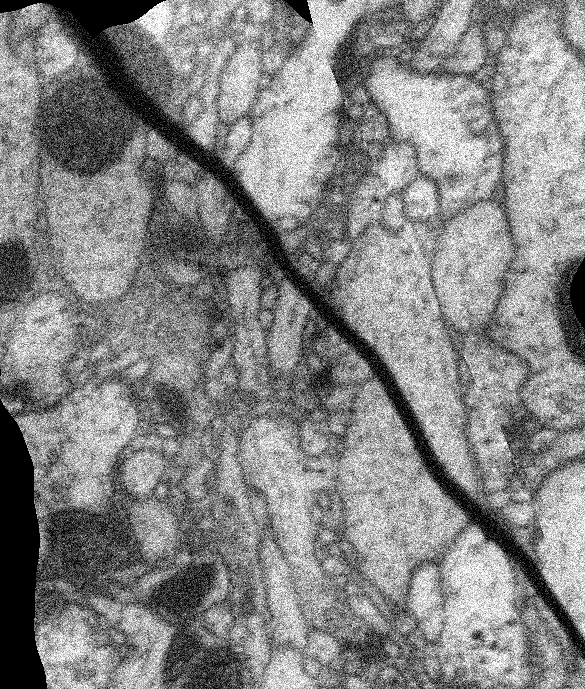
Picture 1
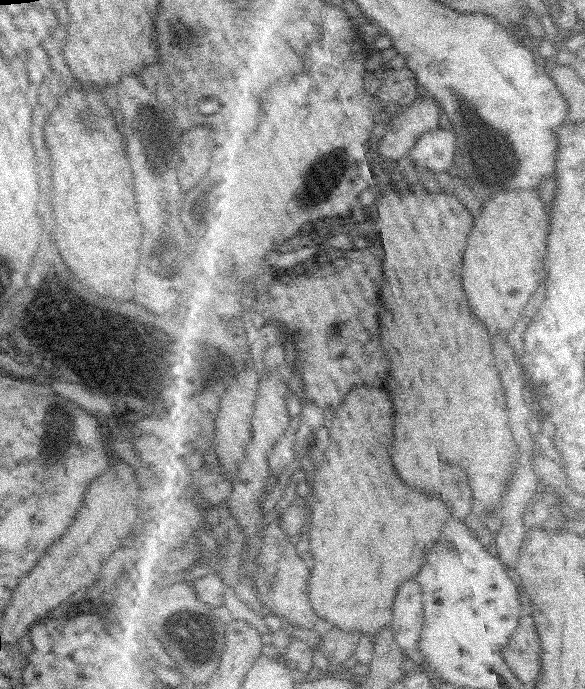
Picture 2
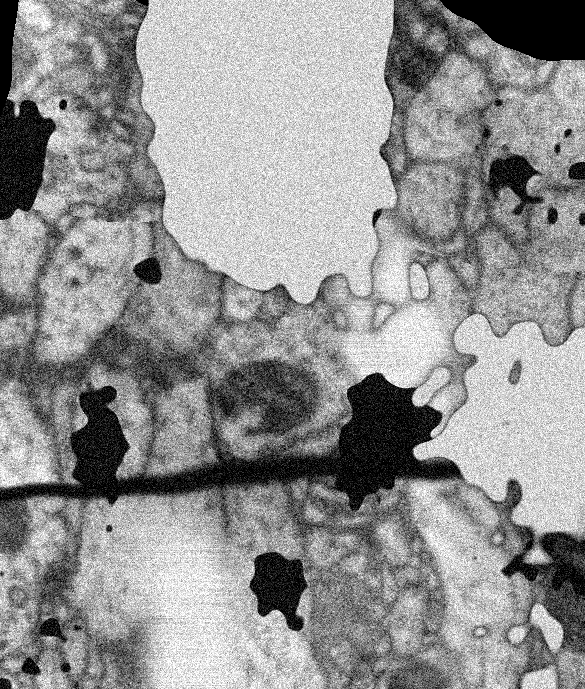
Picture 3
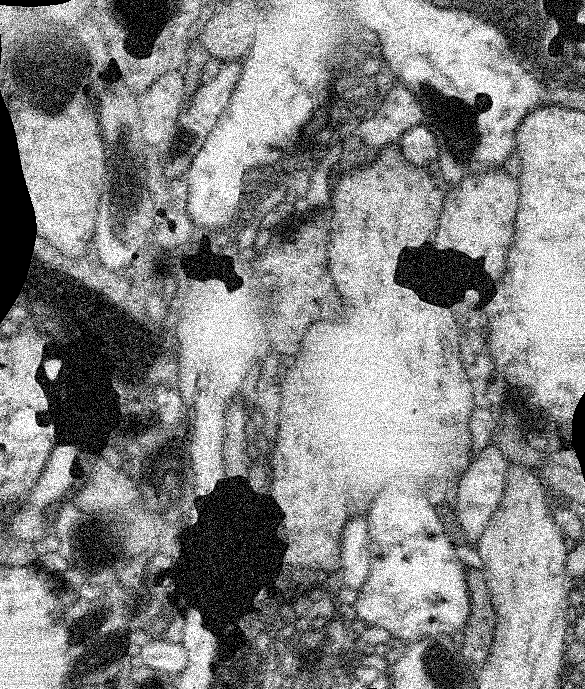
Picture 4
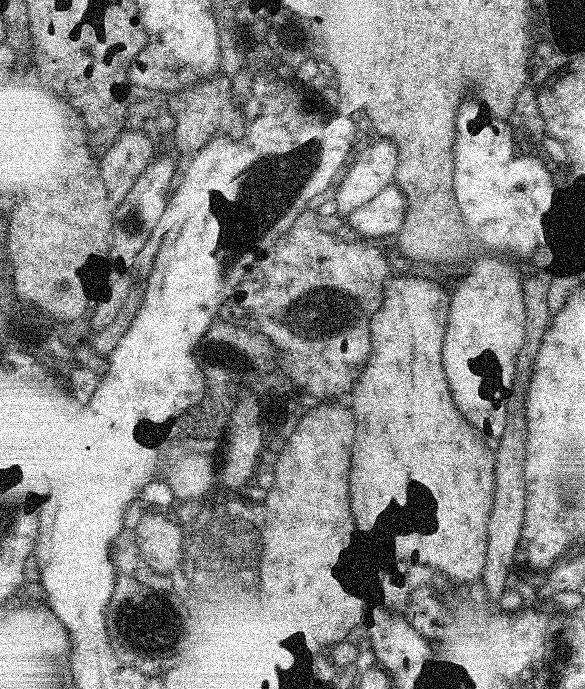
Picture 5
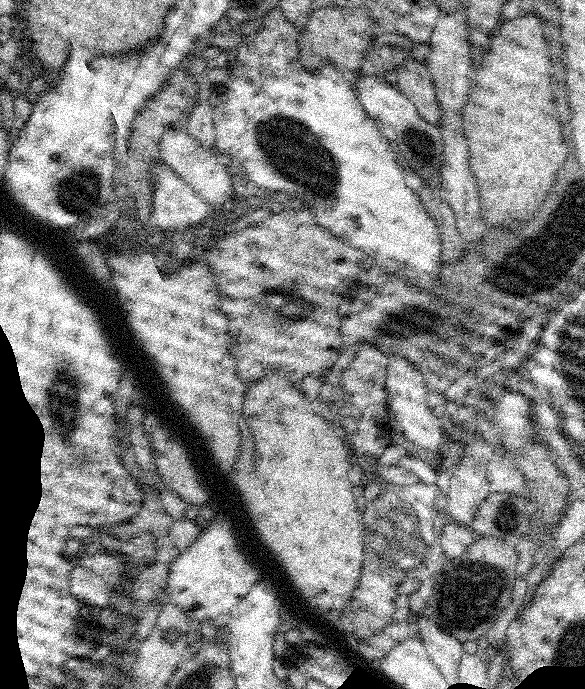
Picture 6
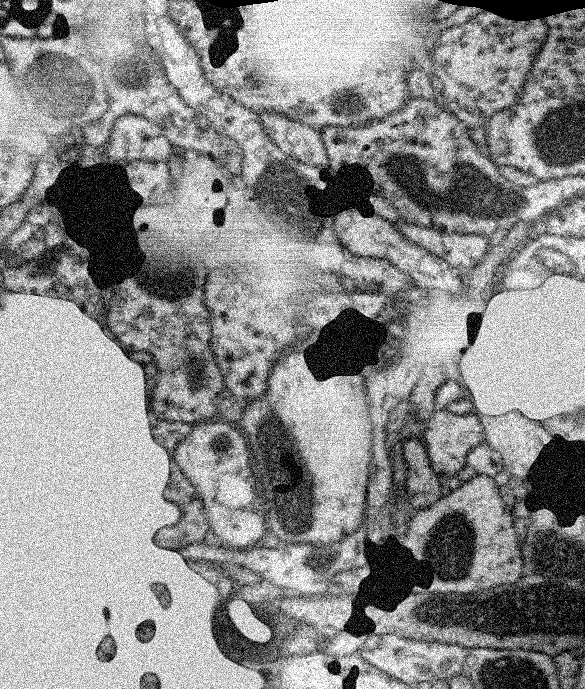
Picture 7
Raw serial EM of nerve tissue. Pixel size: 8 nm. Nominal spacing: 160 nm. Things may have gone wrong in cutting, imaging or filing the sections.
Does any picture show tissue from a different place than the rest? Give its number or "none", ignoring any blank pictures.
7

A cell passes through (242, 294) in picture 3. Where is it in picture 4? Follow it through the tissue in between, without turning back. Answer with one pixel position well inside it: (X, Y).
(418, 145)

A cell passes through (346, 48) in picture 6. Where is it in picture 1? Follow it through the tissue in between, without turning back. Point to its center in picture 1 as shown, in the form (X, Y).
(239, 82)

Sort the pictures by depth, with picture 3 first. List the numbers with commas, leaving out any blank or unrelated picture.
3, 5, 6, 2, 4, 1

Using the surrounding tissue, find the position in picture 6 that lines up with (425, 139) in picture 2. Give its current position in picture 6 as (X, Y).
(164, 162)

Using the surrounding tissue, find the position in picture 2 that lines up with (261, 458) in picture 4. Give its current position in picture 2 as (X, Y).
(306, 500)

